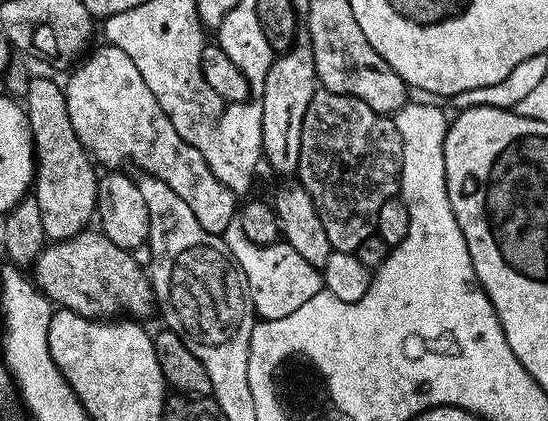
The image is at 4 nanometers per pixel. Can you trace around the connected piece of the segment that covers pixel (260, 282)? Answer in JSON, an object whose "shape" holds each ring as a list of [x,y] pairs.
{"shape":[[[231,224],[226,229],[224,237],[232,256],[238,261],[239,268],[242,269],[242,275],[246,277],[246,288],[250,304],[253,313],[259,319],[292,316],[292,312],[296,312],[296,308],[300,308],[300,304],[308,304],[308,300],[312,300],[312,296],[323,293],[324,283],[319,267],[308,264],[308,260],[304,260],[304,256],[299,256],[296,253],[296,248],[285,244],[272,246],[252,244],[252,240],[248,240],[248,236],[244,236],[244,228],[240,228],[237,224]]]}

